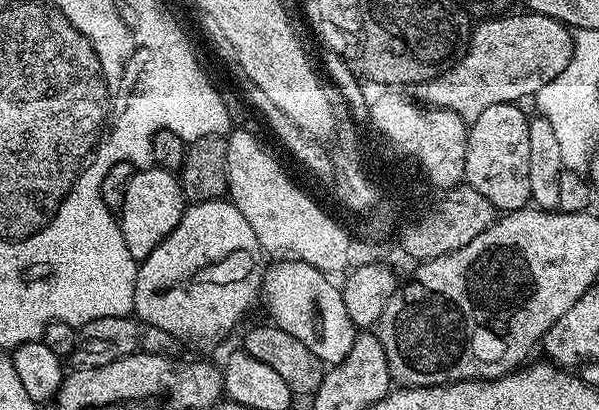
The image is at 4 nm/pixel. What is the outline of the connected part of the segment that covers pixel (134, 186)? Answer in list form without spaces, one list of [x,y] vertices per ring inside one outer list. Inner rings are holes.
[[[153,166],[135,171],[118,214],[124,244],[134,260],[143,261],[175,229],[186,209],[181,181],[173,174]]]

